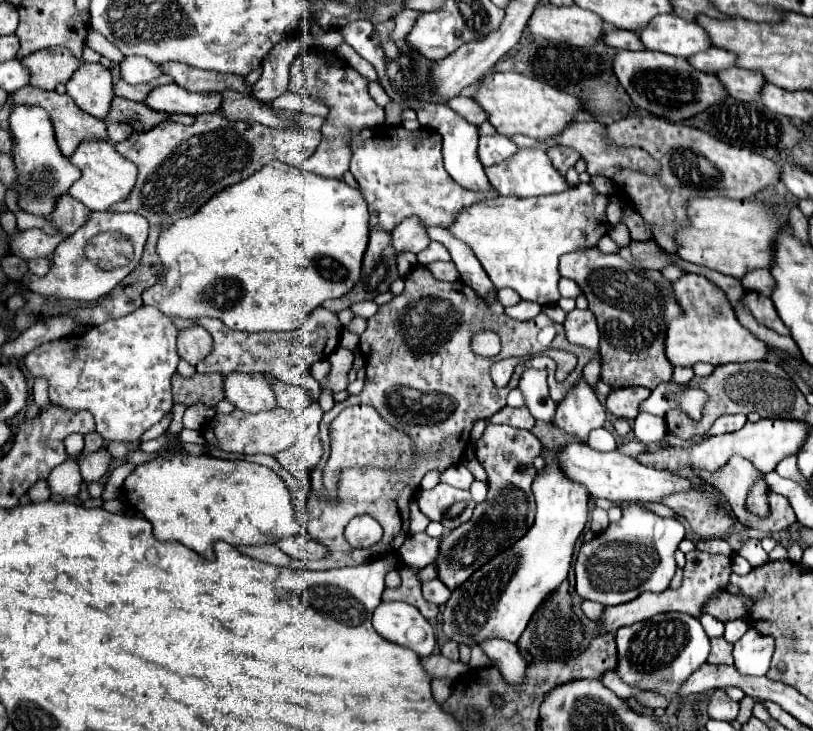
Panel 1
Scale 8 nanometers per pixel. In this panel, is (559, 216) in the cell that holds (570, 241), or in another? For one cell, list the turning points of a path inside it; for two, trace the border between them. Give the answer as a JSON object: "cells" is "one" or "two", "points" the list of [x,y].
{"cells":"one","points":[[562,244]]}

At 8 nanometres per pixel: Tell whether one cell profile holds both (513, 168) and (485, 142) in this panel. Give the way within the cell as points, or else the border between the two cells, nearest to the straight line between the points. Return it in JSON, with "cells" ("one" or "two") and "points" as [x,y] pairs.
{"cells":"two","points":[[485,168],[491,167],[492,165],[497,165],[502,161],[508,160],[510,157],[513,157],[519,151],[519,148]]}

